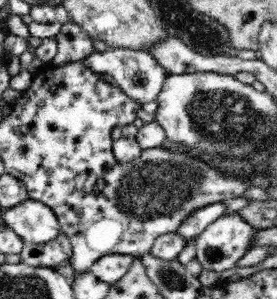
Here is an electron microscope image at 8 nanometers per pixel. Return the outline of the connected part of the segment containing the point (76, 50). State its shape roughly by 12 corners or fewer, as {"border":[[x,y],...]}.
{"border":[[71,19],[62,23],[57,55],[49,63],[81,62],[94,52],[87,31]]}

